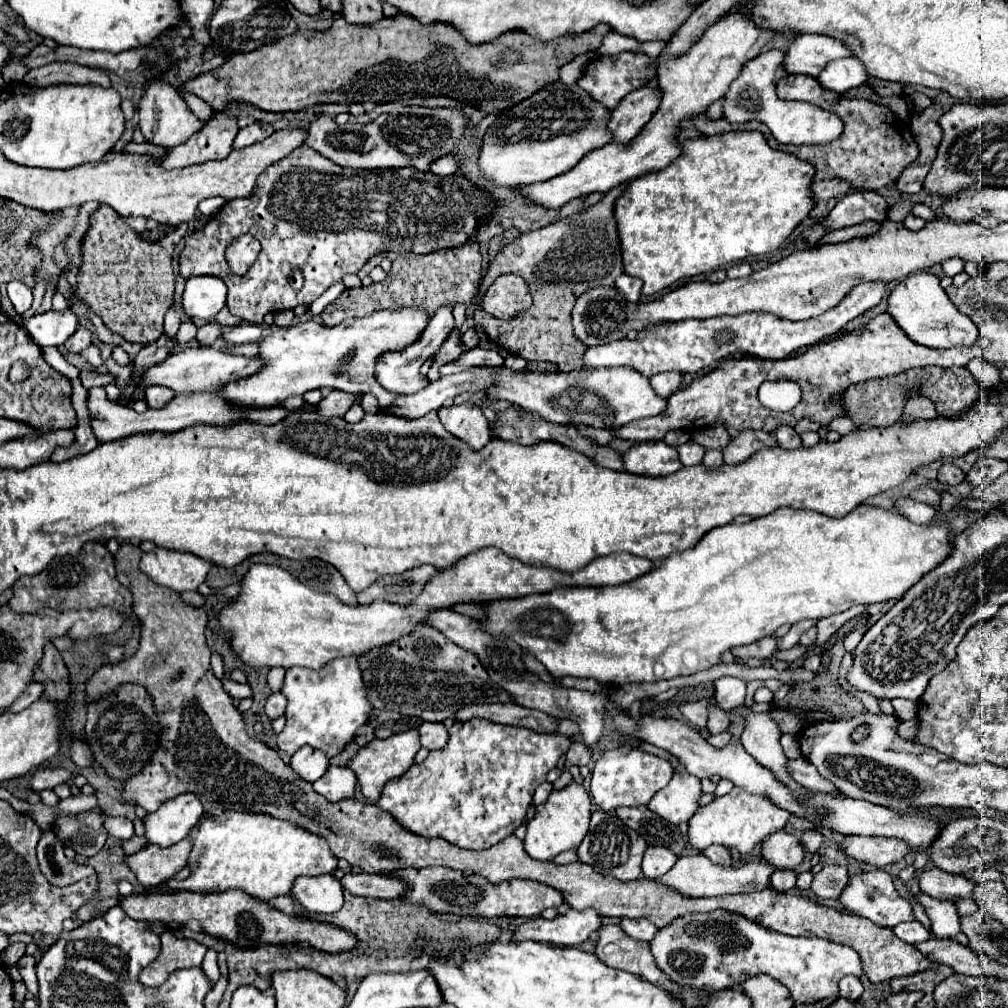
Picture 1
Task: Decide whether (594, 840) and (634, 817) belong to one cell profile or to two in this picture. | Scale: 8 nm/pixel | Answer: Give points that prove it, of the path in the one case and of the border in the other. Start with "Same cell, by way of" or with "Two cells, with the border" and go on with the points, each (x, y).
Two cells, with the border (615, 811), (616, 816), (621, 818), (626, 823), (626, 826), (629, 826), (641, 835), (642, 838), (645, 838), (647, 845)

